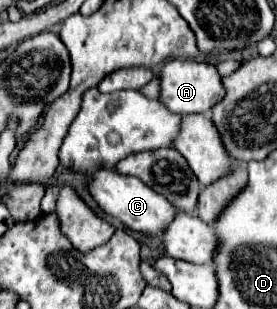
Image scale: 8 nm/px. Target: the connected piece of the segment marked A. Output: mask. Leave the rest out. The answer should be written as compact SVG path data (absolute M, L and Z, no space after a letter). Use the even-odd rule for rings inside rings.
M172 59L164 65L162 73L162 95L160 101L174 113L190 115L190 113L206 113L210 111L220 99L224 99L224 85L222 77L216 69L216 63L210 61L194 61L194 59Z

